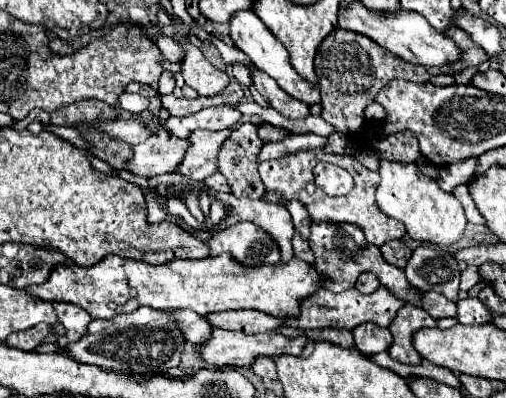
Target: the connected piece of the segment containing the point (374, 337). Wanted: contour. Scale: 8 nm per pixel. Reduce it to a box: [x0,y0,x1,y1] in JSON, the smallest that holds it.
[352,323,394,355]

